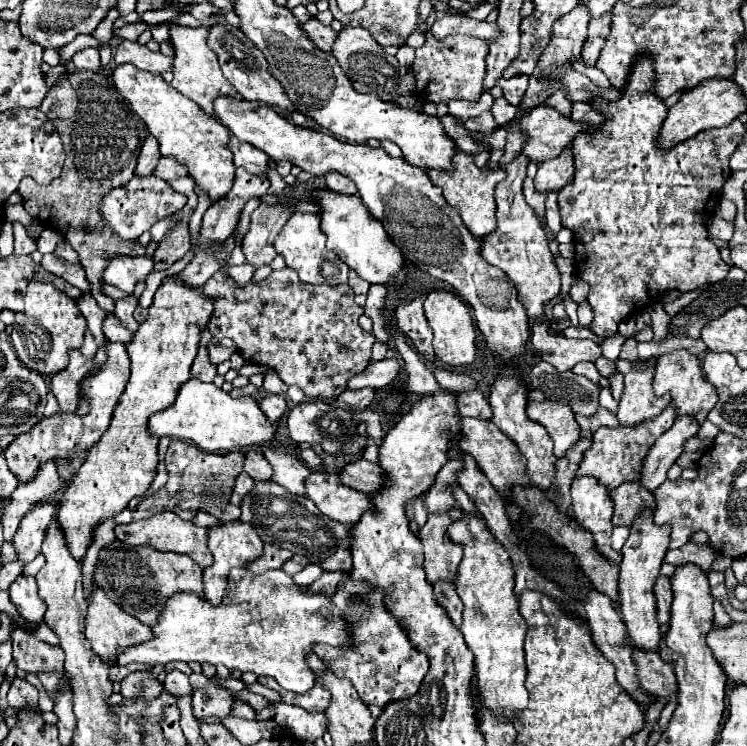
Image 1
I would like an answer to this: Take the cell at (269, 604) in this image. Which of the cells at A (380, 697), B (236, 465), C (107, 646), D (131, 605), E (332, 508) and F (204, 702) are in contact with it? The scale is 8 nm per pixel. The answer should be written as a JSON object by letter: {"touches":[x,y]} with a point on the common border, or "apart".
{"A":{"touches":[348,628]},"B":"apart","C":{"touches":[136,645]},"D":{"touches":[173,595]},"E":"apart","F":"apart"}

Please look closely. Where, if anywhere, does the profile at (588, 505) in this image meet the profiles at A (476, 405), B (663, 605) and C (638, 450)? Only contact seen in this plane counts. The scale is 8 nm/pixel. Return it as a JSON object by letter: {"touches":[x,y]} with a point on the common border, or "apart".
{"A":"apart","B":"apart","C":{"touches":[596,479]}}

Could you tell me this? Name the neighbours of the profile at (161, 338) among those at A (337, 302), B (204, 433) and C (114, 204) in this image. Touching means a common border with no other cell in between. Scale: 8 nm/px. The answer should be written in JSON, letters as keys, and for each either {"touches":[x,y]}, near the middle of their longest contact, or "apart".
{"A":{"touches":[211,305]},"B":{"touches":[164,409]},"C":"apart"}

